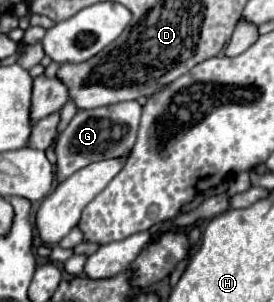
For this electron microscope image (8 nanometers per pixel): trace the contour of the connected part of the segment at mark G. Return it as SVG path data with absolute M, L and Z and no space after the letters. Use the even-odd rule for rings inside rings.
M123 101L89 111L77 111L77 115L71 119L67 129L59 135L59 141L55 145L57 179L65 181L69 175L73 175L75 171L83 169L89 163L127 155L135 145L139 119L141 119L141 105L137 101Z

